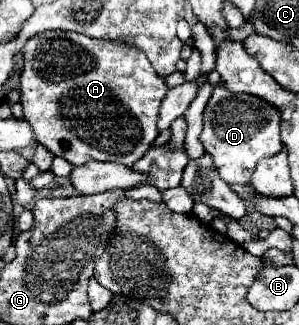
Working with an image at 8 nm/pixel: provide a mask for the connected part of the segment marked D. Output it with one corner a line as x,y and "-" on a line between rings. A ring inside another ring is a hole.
217,86
203,112
203,126
201,142
205,150
211,152
221,178
231,186
249,184
255,164
283,150
283,140
279,134
281,112
259,96
233,94
227,88

